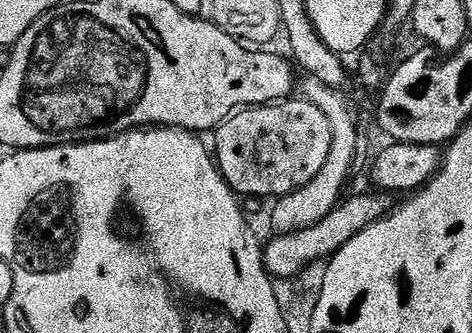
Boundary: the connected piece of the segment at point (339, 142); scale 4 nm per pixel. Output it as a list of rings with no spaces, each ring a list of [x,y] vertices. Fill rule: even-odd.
[[[310,75],[303,77],[302,88],[303,84],[303,99],[318,106],[318,110],[322,110],[322,114],[326,114],[326,118],[330,122],[332,145],[322,170],[318,170],[318,174],[314,174],[314,178],[310,178],[310,182],[306,182],[306,186],[302,186],[297,192],[292,192],[288,196],[279,197],[273,203],[276,205],[272,208],[272,224],[276,227],[275,231],[280,234],[308,228],[311,224],[316,224],[322,218],[326,218],[326,214],[330,214],[336,209],[336,205],[345,195],[344,183],[347,182],[348,175],[352,172],[352,163],[356,160],[356,143],[360,140],[359,134],[356,133],[356,120],[352,117],[352,108],[348,105],[348,100],[343,96],[343,91],[340,88],[331,88],[326,82]]]

